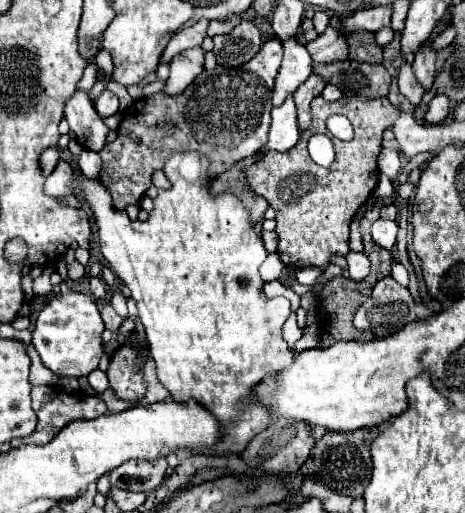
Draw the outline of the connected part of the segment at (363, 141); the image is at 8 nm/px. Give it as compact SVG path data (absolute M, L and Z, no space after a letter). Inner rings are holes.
M316 97L310 105L312 125L306 131L300 131L298 143L286 151L270 151L264 159L244 171L248 179L248 189L256 195L262 195L270 207L276 209L276 233L280 237L278 255L282 263L290 269L300 269L292 265L314 265L326 267L330 257L340 253L346 255L348 247L348 227L356 215L356 211L366 203L366 199L374 193L378 185L378 153L382 143L384 129L392 127L398 119L398 109L384 99L366 99L366 97L344 97L340 101L326 101L324 97ZM332 113L342 113L354 125L354 139L340 141L332 139L336 159L330 167L322 169L308 155L308 139L316 133L328 133L326 119Z

